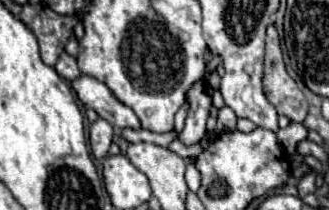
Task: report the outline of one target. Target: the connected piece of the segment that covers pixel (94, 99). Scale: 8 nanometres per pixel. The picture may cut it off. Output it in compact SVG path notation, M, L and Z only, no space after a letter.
M82 75L72 81L72 87L74 87L78 99L84 103L84 107L94 109L114 129L126 129L126 127L140 129L140 121L138 121L136 113L130 107L126 107L124 103L120 103L112 95L112 91L98 79Z

